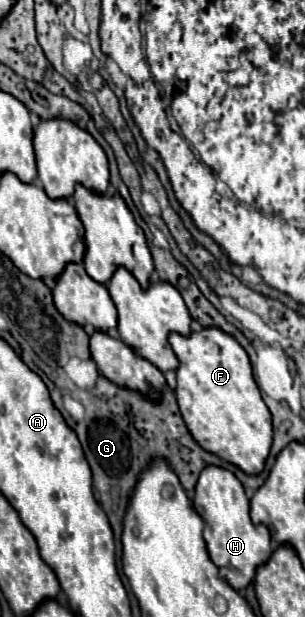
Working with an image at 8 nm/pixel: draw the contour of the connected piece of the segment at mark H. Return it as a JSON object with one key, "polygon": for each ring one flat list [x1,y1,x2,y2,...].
{"polygon":[[208,466,204,468,204,472,198,478,198,484,195,486,194,492,194,510,200,514,200,518,204,520,204,540,206,540,206,550,210,554,210,560,218,566,220,578,226,580,234,590,244,590,256,574,256,568,262,566,268,556,272,554,272,540,270,540,270,532,266,526,254,526,250,520,250,506,248,506,248,498,244,494,244,488,240,484,240,480,224,468,218,466]]}

